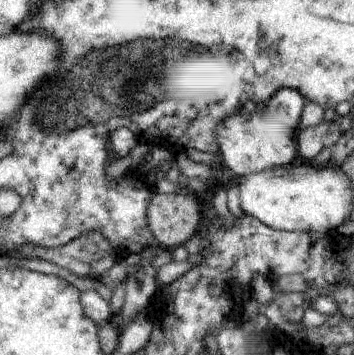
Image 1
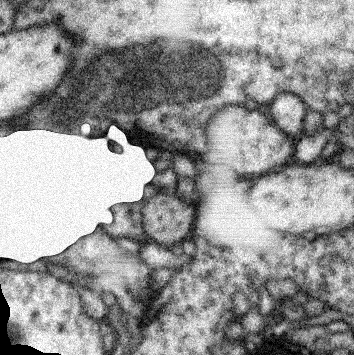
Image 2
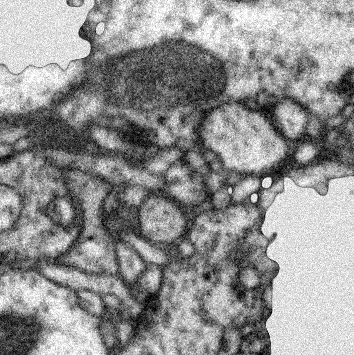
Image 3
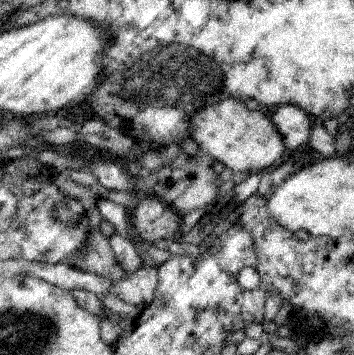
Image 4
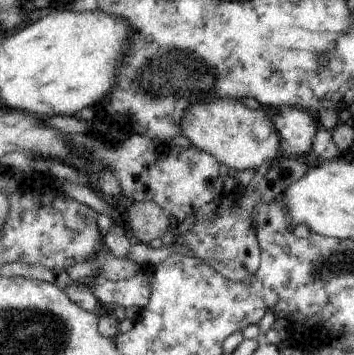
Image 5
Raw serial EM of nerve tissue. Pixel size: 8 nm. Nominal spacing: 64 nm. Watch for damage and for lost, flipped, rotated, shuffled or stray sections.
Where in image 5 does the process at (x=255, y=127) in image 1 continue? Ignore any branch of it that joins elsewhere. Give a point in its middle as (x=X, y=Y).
(x=223, y=128)

